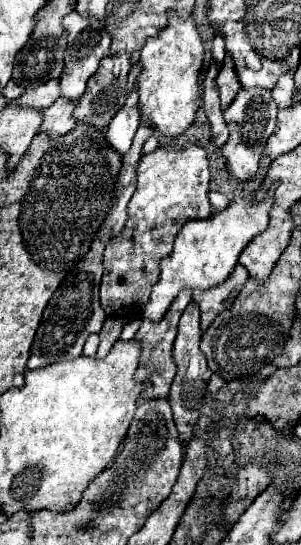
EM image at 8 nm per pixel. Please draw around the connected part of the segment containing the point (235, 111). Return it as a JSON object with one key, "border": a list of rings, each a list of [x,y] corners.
{"border":[[[241,88],[237,92],[235,100],[231,102],[231,106],[223,112],[223,116],[231,128],[231,134],[229,134],[227,144],[221,148],[221,152],[227,158],[229,172],[233,176],[237,176],[237,180],[245,182],[257,172],[257,164],[263,154],[263,148],[265,148],[269,136],[275,132],[277,104],[271,98],[271,90],[267,90],[267,88]]]}

